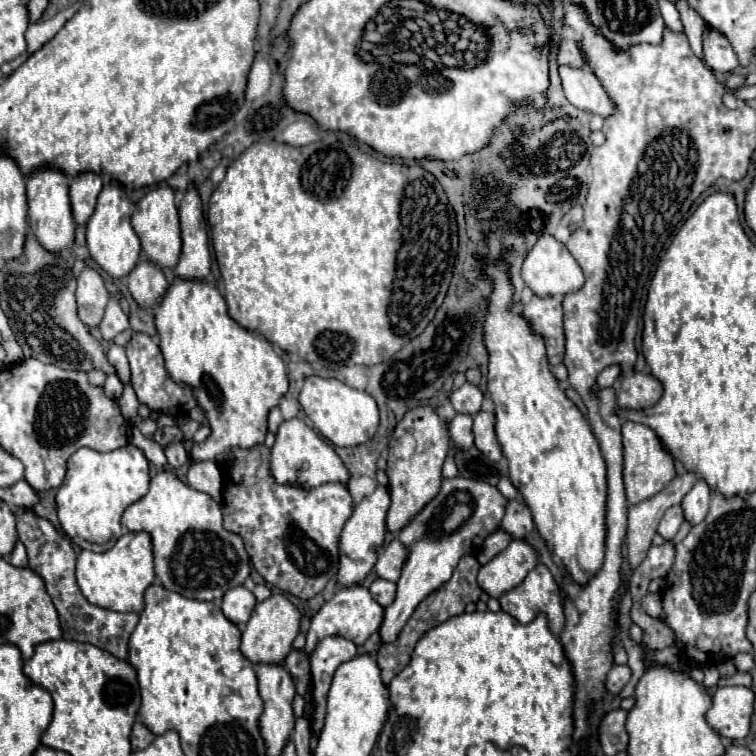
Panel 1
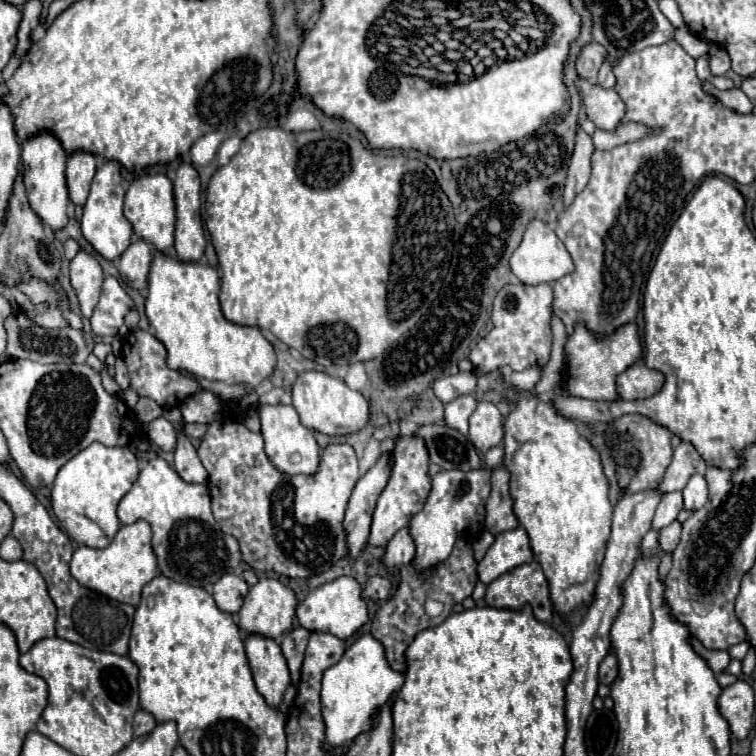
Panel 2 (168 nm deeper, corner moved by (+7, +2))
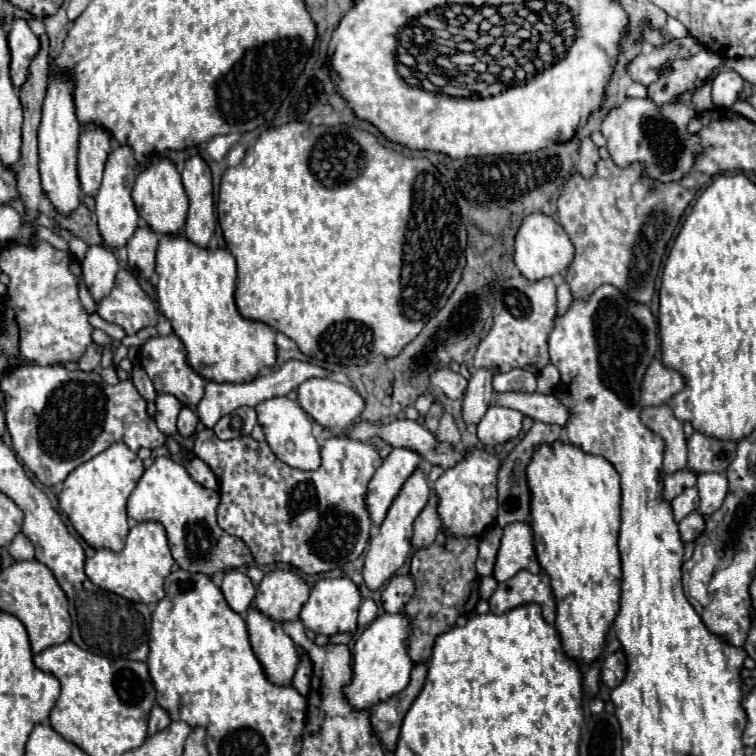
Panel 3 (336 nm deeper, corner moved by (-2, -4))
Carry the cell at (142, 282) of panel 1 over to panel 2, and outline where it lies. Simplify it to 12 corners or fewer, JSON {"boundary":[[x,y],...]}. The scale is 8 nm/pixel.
{"boundary":[[139,239],[119,257],[117,269],[137,291],[147,287],[151,247]]}

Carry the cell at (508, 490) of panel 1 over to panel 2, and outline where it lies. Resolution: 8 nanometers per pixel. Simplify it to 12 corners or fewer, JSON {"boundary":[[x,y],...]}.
{"boundary":[[495,447],[485,455],[485,465],[489,471],[501,467],[504,451]]}

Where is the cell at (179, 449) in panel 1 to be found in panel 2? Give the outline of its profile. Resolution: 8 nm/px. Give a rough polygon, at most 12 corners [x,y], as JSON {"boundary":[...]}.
{"boundary":[[163,417],[149,423],[147,437],[165,453],[177,447],[177,431]]}

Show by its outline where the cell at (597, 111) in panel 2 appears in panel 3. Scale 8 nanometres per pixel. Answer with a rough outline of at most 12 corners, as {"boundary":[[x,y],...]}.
{"boundary":[[626,99],[602,135],[618,167],[684,179],[702,155],[696,111]]}

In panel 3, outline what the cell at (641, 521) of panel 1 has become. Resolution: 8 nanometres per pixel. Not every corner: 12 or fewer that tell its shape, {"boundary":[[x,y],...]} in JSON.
{"boundary":[[700,431],[688,439],[688,469],[722,473],[736,441]]}

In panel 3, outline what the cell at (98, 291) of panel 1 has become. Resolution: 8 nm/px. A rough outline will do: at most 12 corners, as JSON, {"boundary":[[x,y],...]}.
{"boundary":[[90,245],[82,265],[96,301],[112,291],[120,269],[104,245]]}

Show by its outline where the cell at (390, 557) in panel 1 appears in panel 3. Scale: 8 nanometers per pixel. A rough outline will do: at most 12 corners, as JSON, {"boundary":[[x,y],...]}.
{"boundary":[[430,495],[414,521],[412,545],[428,547],[442,521],[438,497]]}

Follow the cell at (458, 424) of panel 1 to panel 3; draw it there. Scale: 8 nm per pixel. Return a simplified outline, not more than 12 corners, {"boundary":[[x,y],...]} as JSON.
{"boundary":[[482,367],[468,379],[462,417],[478,423],[494,395],[494,371]]}

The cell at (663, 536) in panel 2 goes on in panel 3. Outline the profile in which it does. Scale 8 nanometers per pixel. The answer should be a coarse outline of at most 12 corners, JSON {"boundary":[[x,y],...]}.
{"boundary":[[692,511],[680,521],[684,543],[694,541],[704,531],[704,517]]}

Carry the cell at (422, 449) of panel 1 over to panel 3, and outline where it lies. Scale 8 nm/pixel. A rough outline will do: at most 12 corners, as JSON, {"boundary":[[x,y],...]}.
{"boundary":[[418,469],[370,539],[364,583],[380,589],[410,557],[430,489]]}

